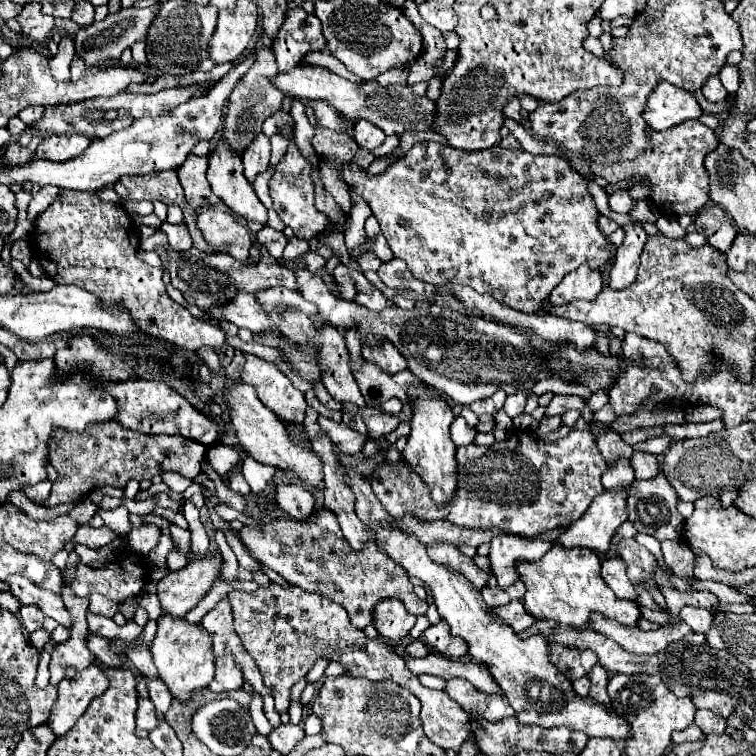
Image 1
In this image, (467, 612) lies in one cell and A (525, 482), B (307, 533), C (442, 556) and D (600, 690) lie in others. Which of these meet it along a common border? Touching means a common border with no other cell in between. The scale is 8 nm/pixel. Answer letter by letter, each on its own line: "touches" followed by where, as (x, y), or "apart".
A: touches (378, 499)
B: touches (390, 557)
C: touches (451, 570)
D: touches (599, 702)

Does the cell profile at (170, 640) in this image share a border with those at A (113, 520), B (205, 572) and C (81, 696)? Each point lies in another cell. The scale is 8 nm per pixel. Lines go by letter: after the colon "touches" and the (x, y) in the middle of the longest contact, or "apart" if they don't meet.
A: apart
B: touches (172, 615)
C: apart

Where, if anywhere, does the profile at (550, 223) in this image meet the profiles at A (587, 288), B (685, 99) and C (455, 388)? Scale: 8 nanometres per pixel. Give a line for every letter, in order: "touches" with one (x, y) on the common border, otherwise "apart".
A: touches (571, 272)
B: apart
C: touches (487, 294)

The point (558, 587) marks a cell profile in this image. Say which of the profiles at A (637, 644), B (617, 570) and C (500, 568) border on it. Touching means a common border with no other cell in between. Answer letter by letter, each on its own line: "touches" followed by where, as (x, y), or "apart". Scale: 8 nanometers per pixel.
A: touches (610, 618)
B: touches (609, 586)
C: touches (531, 560)

